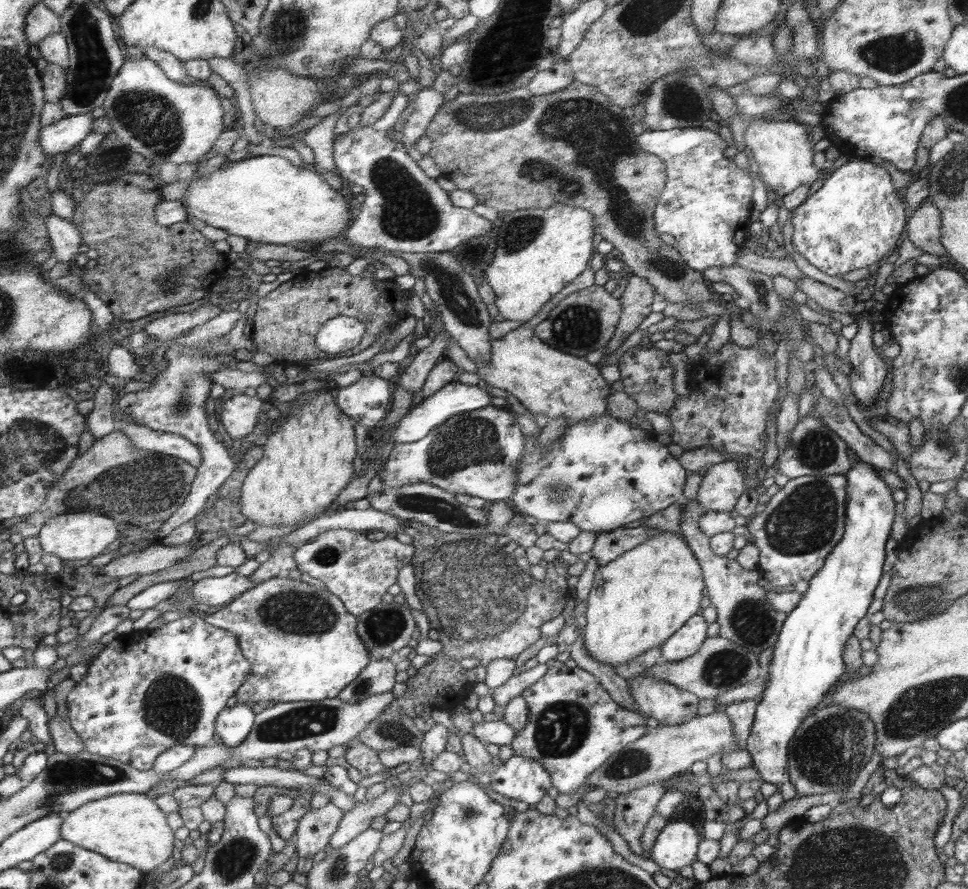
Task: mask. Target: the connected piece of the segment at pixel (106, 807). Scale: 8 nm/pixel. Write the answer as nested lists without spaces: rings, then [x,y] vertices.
[[[118,793],[100,800],[93,800],[72,812],[60,813],[60,818],[62,818],[62,823],[60,823],[60,836],[62,836],[62,839],[73,842],[76,846],[84,847],[86,850],[96,851],[98,854],[102,854],[116,862],[128,863],[130,866],[135,866],[136,869],[144,871],[144,873],[150,873],[152,868],[166,862],[170,858],[172,850],[174,850],[174,846],[172,846],[174,832],[166,824],[166,814],[163,810],[160,810],[158,803],[148,797],[146,793]]]

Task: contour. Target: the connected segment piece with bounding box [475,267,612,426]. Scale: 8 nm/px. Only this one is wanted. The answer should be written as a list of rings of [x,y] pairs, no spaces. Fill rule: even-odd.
[[[588,267],[580,278],[576,278],[576,282],[572,282],[572,286],[568,286],[568,290],[556,294],[546,302],[534,318],[508,332],[501,339],[490,338],[492,344],[490,359],[486,363],[475,362],[478,367],[477,374],[482,382],[496,388],[503,388],[510,394],[517,409],[533,415],[545,414],[549,417],[548,421],[565,414],[568,426],[571,426],[590,417],[606,415],[608,393],[612,393],[612,389],[610,383],[602,377],[601,367],[586,361],[585,357],[577,357],[556,349],[534,334],[534,327],[546,319],[549,312],[562,299],[593,286],[595,273],[591,267]]]

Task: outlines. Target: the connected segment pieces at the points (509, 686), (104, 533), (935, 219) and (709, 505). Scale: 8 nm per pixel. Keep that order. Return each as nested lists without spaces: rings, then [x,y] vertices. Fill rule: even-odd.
[[[538,664],[532,670],[525,668],[525,672],[512,676],[505,684],[494,690],[493,697],[496,705],[506,707],[506,702],[521,696],[524,690],[543,678],[549,669],[548,664]]]
[[[96,511],[66,513],[56,515],[52,520],[44,524],[38,533],[39,542],[43,553],[50,552],[60,557],[63,562],[69,560],[84,560],[84,558],[94,558],[106,550],[114,540],[119,538],[120,524],[116,519],[105,514],[98,514]]]
[[[929,198],[908,218],[907,232],[908,239],[924,253],[942,256],[947,252],[942,243],[942,215]]]
[[[725,460],[703,474],[696,501],[708,511],[730,513],[744,489],[744,472],[740,470],[740,464]]]

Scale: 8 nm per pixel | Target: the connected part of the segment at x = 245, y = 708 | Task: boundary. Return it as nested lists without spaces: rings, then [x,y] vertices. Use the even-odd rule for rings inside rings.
[[[237,704],[234,708],[224,709],[216,721],[216,734],[228,747],[240,746],[246,741],[255,726],[255,714],[250,705]]]

